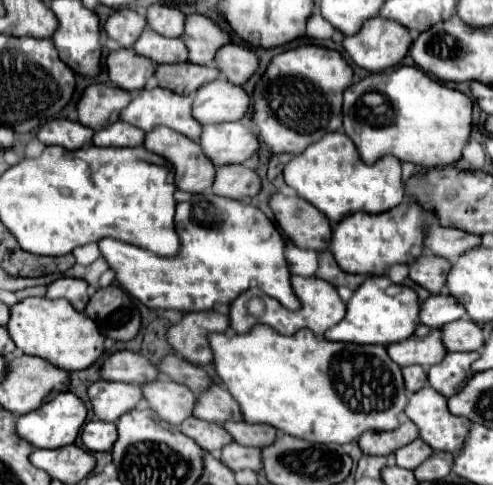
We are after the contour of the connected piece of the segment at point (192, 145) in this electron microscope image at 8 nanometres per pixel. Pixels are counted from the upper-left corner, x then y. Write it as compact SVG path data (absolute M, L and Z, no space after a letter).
M154 127L146 133L144 147L174 165L176 187L188 193L202 193L214 183L216 167L200 145L168 127Z

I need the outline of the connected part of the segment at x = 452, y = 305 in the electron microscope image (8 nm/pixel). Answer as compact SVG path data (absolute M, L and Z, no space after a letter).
M430 295L420 305L420 323L432 329L440 329L442 325L466 317L466 309L450 295Z

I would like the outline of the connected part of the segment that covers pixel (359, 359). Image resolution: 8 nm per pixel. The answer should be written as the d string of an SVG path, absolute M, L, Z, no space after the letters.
M254 325L248 333L238 335L234 331L226 331L226 333L210 333L208 335L208 343L210 349L214 353L214 369L216 375L222 379L224 387L234 395L236 403L240 405L242 417L246 423L266 423L276 427L278 431L284 431L292 437L300 437L300 439L308 439L310 443L350 443L356 441L364 431L390 431L394 427L398 427L398 423L404 417L404 407L408 403L408 391L404 387L404 379L400 373L400 367L388 357L386 347L384 345L356 345L356 343L334 343L334 341L326 341L326 339L318 339L312 331L308 329L300 329L294 335L280 335L276 333L272 327L268 325Z

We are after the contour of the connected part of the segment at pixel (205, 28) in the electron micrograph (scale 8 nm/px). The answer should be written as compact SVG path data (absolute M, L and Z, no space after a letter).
M186 15L184 19L184 43L188 47L188 61L198 65L208 65L214 61L218 47L230 43L228 33L224 33L212 19L204 15Z

